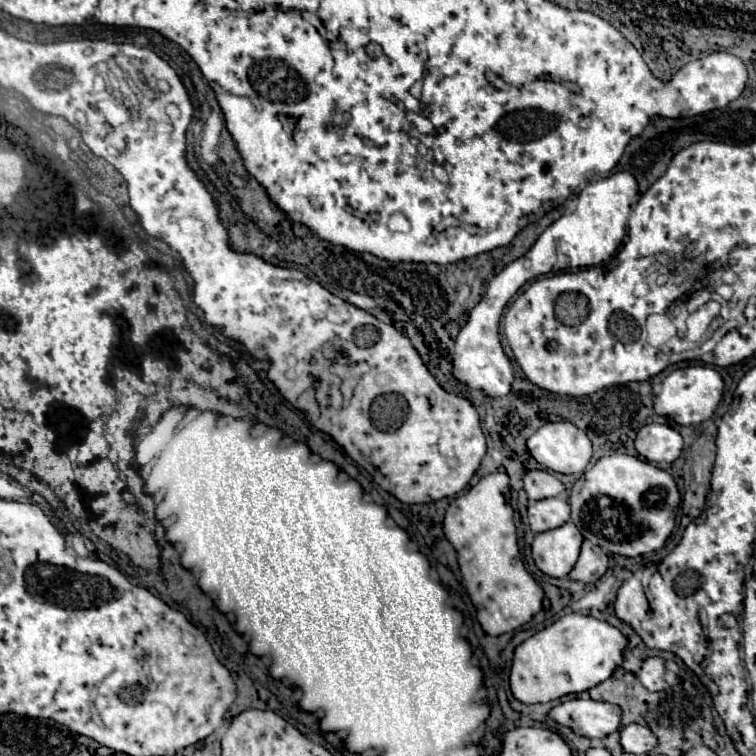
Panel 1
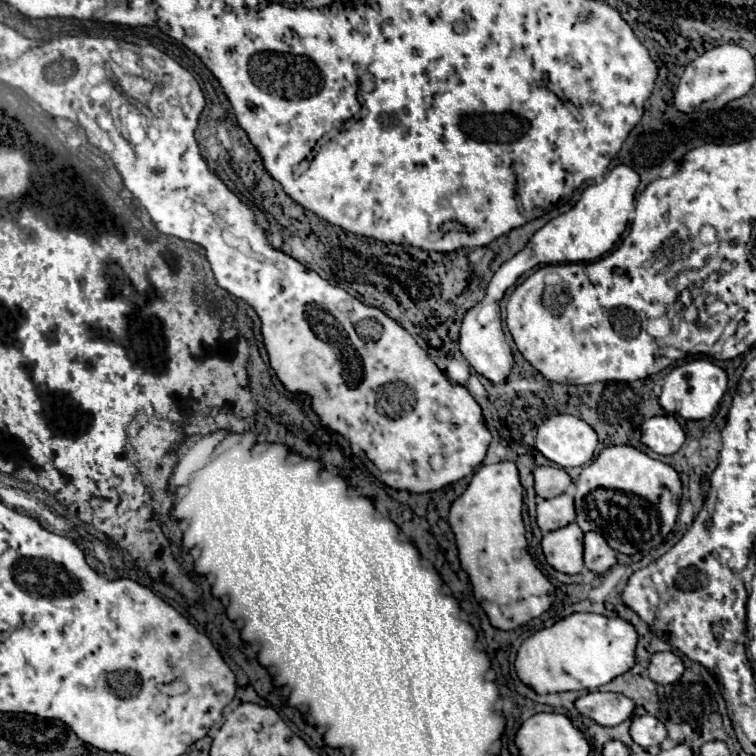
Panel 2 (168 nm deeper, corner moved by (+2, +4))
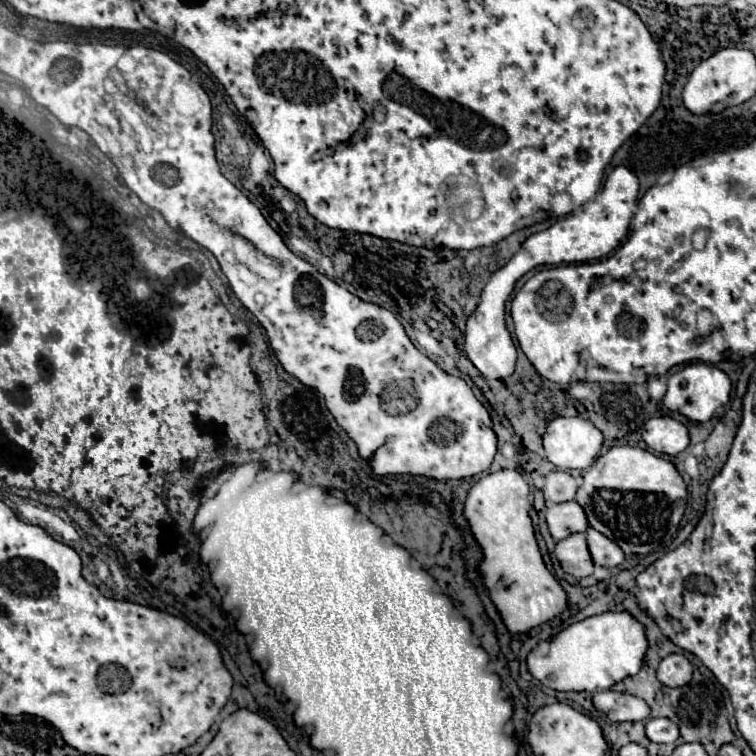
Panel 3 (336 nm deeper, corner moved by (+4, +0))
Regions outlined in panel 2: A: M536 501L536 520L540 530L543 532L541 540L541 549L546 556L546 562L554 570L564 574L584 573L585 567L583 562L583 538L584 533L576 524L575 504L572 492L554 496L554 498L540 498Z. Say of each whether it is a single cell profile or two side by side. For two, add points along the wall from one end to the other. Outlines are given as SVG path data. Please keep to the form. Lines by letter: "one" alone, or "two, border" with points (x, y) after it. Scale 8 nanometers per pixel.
A: two, border (574, 521), (558, 527), (543, 533)

